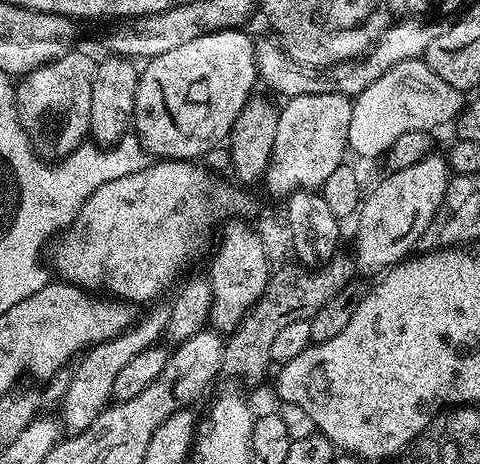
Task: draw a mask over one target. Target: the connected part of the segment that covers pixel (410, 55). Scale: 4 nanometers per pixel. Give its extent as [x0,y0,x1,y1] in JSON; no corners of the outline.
[254,16,443,100]

